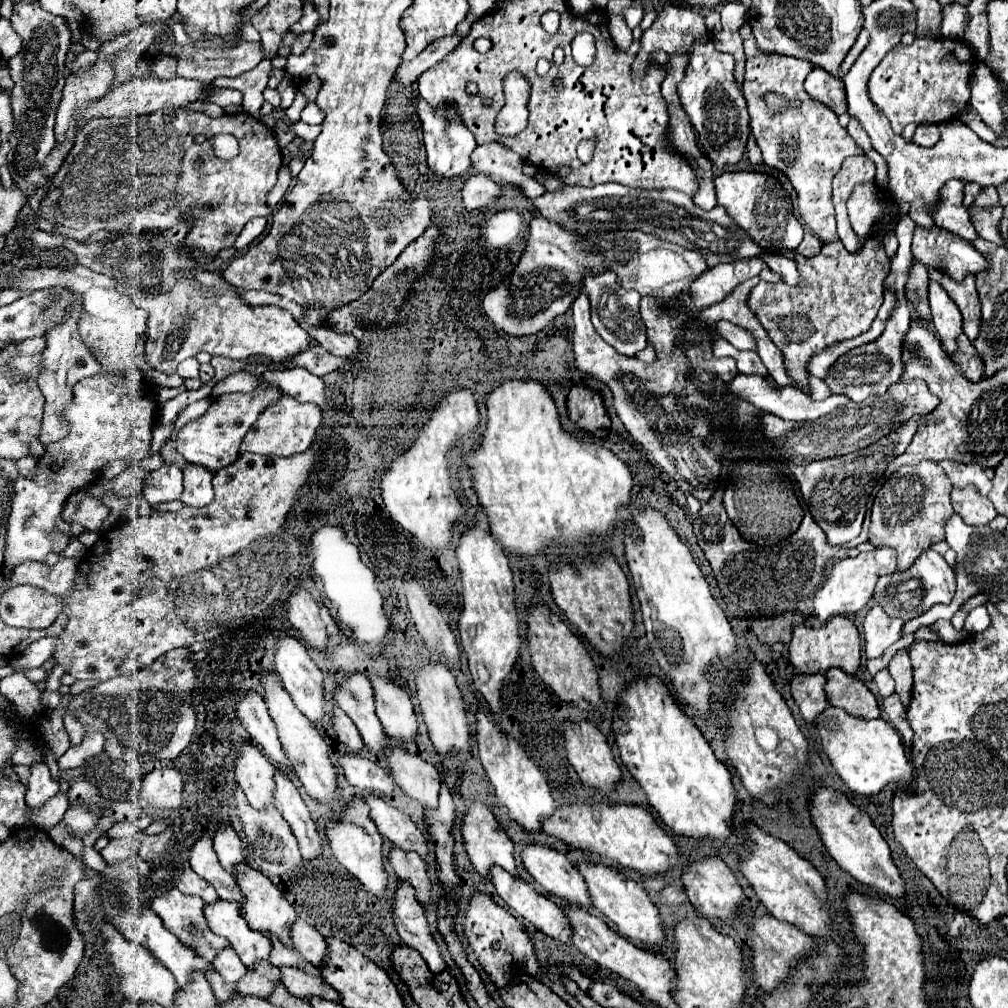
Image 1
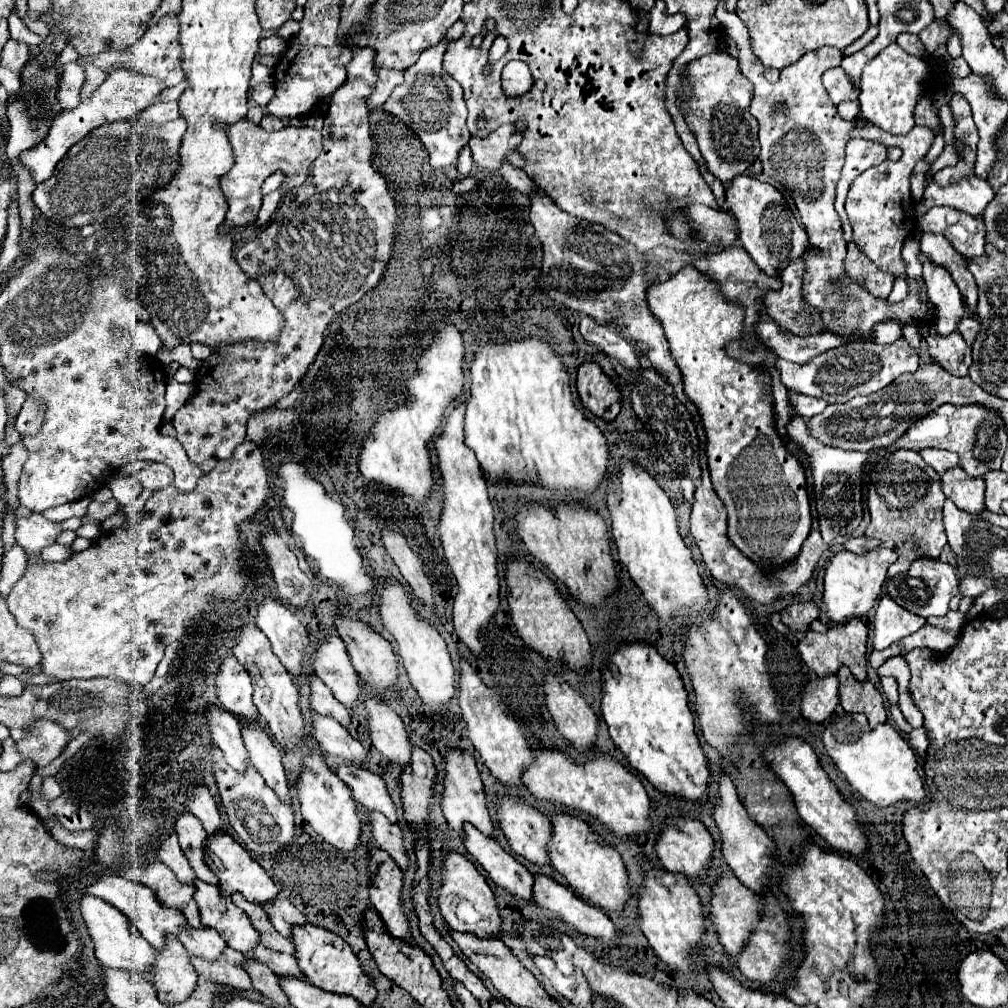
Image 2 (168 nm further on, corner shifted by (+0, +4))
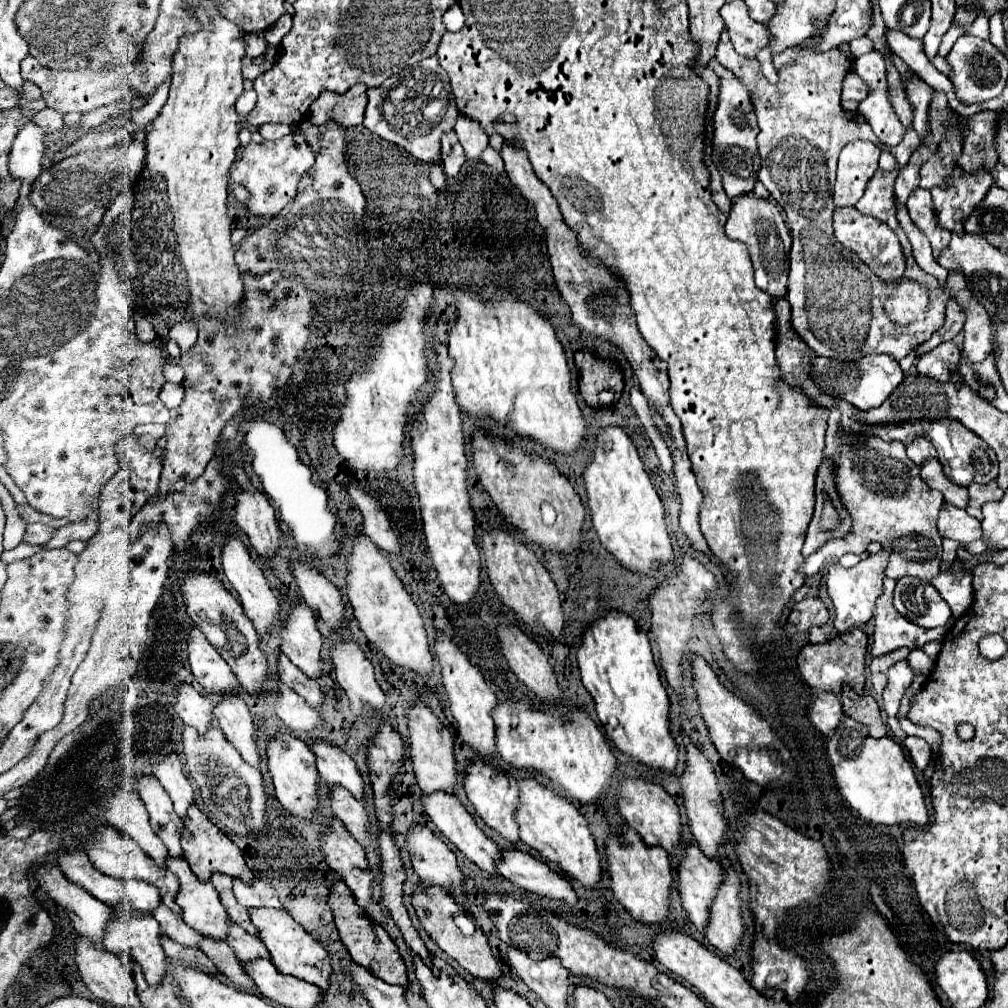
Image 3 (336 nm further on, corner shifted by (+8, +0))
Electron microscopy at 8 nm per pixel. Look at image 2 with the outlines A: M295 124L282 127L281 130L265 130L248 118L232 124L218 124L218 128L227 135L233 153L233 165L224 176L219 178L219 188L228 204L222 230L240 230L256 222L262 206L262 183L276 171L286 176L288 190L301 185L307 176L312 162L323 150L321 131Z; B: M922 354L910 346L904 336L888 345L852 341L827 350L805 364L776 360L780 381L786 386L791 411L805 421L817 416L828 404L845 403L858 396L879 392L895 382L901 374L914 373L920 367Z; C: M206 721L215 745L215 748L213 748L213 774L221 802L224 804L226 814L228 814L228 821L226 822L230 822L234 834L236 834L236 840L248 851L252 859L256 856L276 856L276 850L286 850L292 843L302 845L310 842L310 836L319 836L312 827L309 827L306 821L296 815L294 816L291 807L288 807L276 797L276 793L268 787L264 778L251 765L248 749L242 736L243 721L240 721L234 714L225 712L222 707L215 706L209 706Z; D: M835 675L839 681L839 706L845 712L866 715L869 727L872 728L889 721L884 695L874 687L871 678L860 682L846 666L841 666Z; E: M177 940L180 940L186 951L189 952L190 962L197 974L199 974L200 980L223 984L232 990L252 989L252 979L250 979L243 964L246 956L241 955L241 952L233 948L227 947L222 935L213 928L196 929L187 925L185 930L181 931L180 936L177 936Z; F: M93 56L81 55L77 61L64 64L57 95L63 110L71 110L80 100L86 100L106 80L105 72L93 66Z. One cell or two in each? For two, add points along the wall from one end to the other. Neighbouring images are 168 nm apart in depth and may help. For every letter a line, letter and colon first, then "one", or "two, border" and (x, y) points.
A: one
B: two, border (787, 389), (789, 388), (793, 391), (815, 397), (822, 397), (828, 403)
C: two, border (215, 747), (220, 750), (224, 760), (234, 769), (241, 772), (250, 765)
D: one
E: two, border (227, 947), (213, 961), (196, 955), (189, 955)
F: two, border (77, 61), (84, 72), (84, 80), (79, 89), (80, 99)

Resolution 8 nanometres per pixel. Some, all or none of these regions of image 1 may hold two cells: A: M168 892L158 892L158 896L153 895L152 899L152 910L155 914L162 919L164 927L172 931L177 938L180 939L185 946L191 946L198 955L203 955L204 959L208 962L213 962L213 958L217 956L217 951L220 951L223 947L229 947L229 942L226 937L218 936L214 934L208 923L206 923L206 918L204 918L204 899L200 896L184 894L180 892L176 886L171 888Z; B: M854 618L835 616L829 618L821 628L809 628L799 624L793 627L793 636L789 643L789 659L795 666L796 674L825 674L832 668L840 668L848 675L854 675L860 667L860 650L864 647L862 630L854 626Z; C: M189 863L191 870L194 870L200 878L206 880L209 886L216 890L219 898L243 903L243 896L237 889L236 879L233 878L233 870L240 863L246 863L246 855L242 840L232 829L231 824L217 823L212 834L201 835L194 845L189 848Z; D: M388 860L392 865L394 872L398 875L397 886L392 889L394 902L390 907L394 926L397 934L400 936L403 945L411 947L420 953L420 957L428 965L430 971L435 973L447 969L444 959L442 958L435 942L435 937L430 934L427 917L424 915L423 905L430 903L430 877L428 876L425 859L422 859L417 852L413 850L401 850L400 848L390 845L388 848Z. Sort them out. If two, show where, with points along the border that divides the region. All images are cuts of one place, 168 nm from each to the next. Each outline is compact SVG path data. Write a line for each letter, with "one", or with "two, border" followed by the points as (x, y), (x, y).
A: one
B: one
C: two, border (212, 834), (213, 851), (219, 863), (232, 874)
D: two, border (397, 878), (400, 877), (407, 881), (413, 889), (414, 896), (423, 904)

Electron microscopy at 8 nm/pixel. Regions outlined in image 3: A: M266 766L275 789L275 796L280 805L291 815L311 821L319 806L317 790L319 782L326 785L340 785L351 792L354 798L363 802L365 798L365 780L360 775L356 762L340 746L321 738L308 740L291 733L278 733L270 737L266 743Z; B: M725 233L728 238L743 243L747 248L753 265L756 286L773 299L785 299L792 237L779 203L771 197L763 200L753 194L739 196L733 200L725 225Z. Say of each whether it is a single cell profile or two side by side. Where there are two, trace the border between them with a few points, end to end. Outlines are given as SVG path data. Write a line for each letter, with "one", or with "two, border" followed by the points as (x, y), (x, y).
A: two, border (309, 742), (309, 748), (314, 755), (315, 766), (320, 780)
B: one

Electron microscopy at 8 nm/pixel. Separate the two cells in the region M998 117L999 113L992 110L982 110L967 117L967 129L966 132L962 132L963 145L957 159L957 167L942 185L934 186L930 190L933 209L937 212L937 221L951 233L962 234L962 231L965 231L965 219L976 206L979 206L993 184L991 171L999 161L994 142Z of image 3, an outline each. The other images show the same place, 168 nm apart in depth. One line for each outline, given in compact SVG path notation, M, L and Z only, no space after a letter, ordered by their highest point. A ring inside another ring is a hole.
M982 110L967 117L967 129L962 132L962 152L957 166L967 172L977 172L979 169L992 171L999 161L994 142L998 117L999 113L992 110Z
M955 167L942 185L930 190L937 221L945 230L962 234L965 219L983 201L992 184L991 171L988 169L967 172L963 167Z

